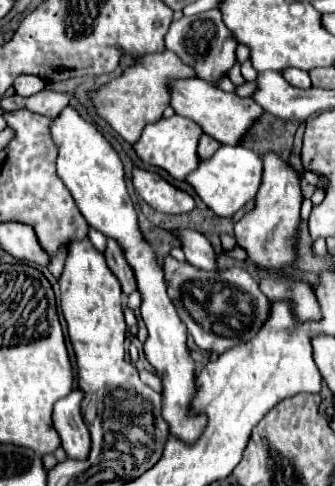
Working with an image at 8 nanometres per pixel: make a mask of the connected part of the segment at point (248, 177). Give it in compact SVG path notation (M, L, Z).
M222 146L212 158L200 160L200 166L186 178L194 186L196 194L214 210L218 216L234 216L250 200L256 198L256 192L262 182L262 158L258 152L242 146Z

